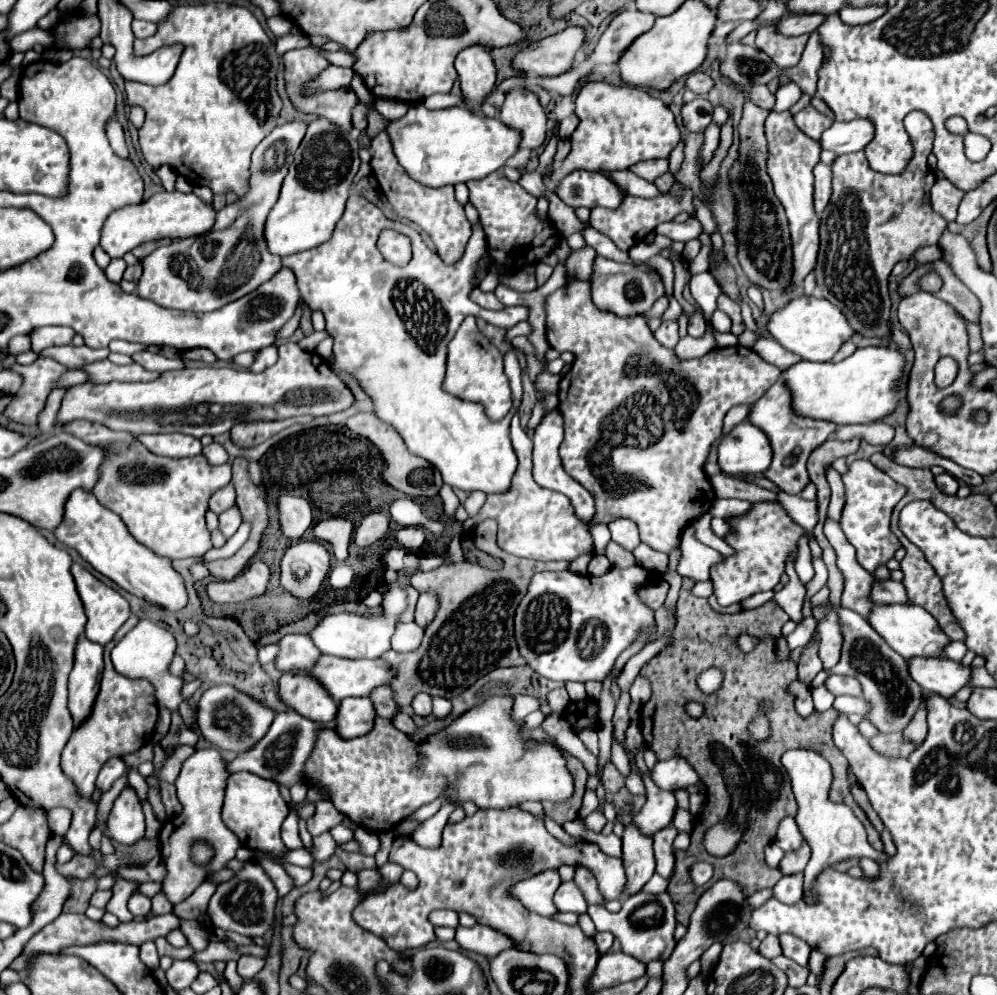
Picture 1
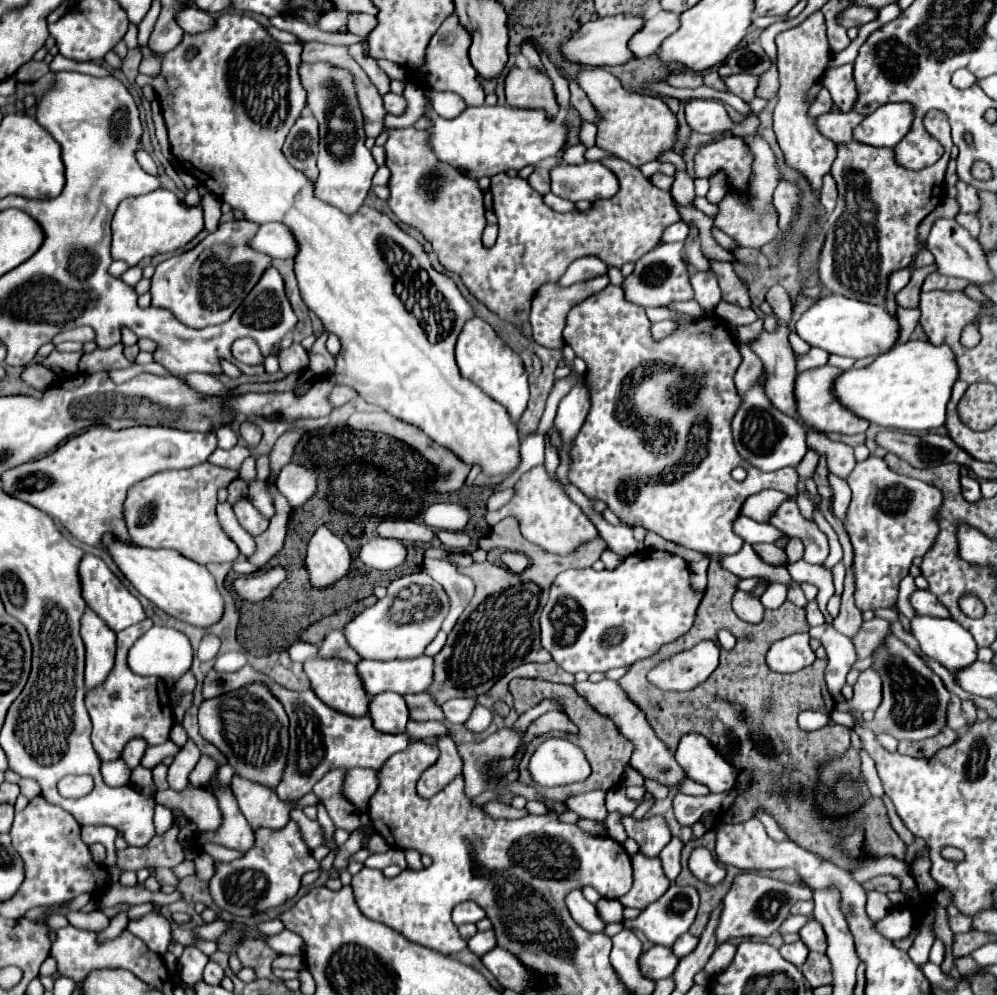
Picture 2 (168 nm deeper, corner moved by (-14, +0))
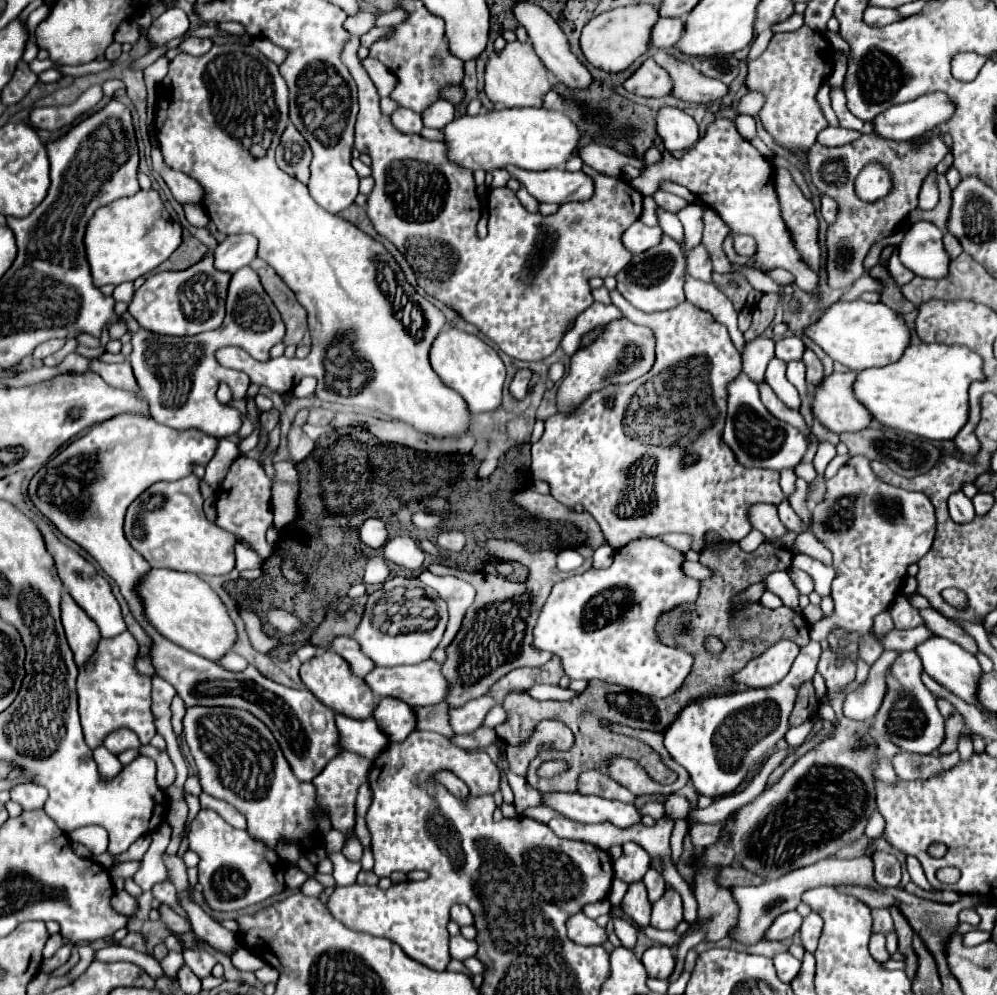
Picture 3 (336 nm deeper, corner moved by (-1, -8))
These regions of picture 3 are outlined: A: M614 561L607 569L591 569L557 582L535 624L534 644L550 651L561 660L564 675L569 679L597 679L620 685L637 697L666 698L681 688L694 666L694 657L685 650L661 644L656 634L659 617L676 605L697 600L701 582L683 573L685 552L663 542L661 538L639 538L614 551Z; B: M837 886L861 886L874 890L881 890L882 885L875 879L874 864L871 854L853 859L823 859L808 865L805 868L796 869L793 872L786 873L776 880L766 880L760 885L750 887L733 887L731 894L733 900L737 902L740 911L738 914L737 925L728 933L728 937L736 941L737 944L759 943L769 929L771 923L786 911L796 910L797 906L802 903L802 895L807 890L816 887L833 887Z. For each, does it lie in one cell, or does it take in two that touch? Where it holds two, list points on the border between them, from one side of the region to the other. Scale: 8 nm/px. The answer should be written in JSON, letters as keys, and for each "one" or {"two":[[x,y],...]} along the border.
{"A":"one","B":"one"}

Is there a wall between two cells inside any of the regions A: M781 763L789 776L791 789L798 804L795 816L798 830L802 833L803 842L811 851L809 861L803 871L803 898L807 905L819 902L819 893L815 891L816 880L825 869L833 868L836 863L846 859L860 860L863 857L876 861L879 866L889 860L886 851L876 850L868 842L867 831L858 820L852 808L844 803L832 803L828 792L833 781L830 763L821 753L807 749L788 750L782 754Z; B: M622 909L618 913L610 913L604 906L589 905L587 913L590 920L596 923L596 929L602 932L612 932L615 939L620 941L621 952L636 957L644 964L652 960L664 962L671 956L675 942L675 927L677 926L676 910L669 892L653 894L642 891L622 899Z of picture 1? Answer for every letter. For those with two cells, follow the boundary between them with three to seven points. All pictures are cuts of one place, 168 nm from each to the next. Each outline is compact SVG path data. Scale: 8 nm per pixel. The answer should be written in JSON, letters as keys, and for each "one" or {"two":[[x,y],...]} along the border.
{"A":"one","B":"one"}

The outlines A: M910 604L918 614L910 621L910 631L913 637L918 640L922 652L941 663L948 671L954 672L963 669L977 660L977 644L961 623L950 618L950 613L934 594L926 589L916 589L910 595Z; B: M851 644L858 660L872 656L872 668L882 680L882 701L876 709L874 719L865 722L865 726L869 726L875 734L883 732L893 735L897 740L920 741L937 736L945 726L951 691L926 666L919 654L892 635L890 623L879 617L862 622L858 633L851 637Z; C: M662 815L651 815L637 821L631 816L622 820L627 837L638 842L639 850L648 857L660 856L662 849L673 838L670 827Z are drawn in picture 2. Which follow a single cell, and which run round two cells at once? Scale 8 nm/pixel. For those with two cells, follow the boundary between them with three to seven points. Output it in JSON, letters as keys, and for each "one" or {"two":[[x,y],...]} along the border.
{"A":{"two":[[918,615],[925,614],[949,618]]},"B":{"two":[[890,634],[872,650],[871,655]]},"C":"one"}

